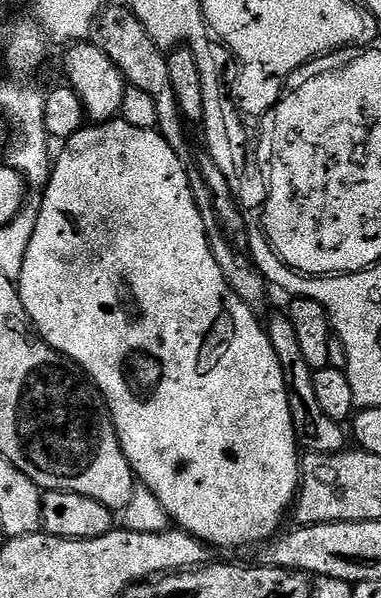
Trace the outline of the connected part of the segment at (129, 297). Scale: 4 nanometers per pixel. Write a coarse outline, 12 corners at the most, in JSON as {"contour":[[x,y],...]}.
{"contour":[[158,130],[54,157],[17,281],[182,531],[262,545],[301,449]]}

